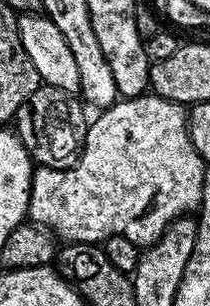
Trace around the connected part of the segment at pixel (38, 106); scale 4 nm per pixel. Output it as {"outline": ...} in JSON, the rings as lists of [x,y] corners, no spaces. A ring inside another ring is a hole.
{"outline":[[[42,84],[23,102],[16,117],[16,131],[35,165],[70,168],[76,163],[86,143],[88,115],[85,111],[87,109],[77,95],[53,88],[50,84]]]}

